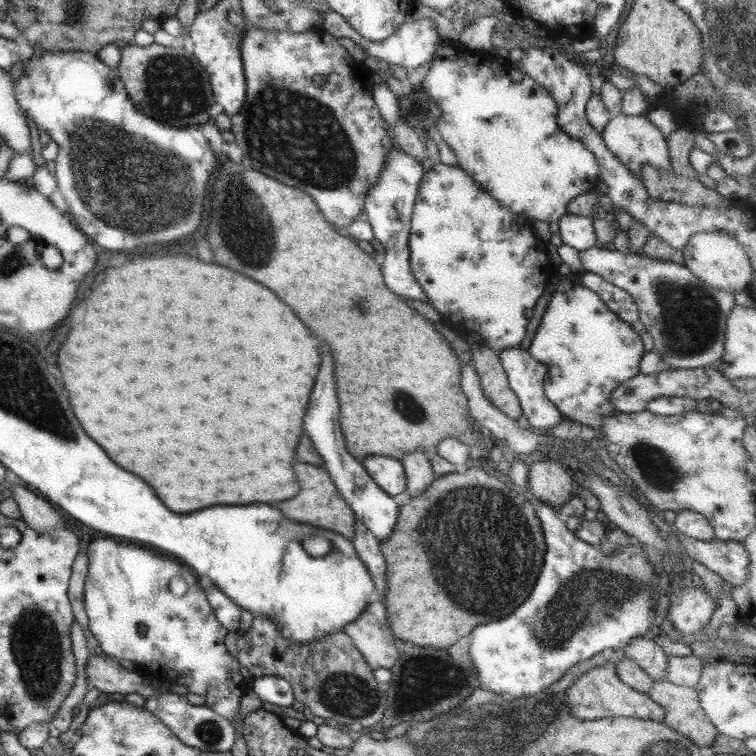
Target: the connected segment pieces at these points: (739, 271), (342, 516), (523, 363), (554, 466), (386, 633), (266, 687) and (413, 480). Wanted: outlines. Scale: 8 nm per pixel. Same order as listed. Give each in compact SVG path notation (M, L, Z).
M700 232L688 239L684 246L685 266L688 267L702 282L708 286L727 290L736 294L748 289L748 284L753 277L751 259L740 244L728 234L718 232Z
M294 464L294 472L300 480L300 494L292 500L280 502L278 506L287 519L308 523L315 527L322 527L351 539L355 535L356 516L348 506L346 499L341 495L338 487L333 483L329 472L323 467L310 466L310 464Z
M520 346L503 348L497 354L500 358L501 365L506 371L510 388L518 397L521 409L528 422L534 428L550 430L562 420L562 414L556 408L556 405L552 404L552 401L545 395L546 367L540 364L538 360L534 360L530 355L529 349L522 349Z
M536 461L528 471L528 494L537 503L550 505L560 510L575 495L575 476L567 467L557 461Z
M368 604L356 621L344 627L343 631L372 670L391 669L394 666L399 657L395 644L397 638L393 635L393 630L390 630L385 604Z
M263 676L255 679L252 689L260 701L282 708L291 708L295 700L291 684L277 676Z
M415 450L407 454L401 461L407 480L405 498L420 497L421 493L425 492L425 489L436 479L431 462L423 450Z

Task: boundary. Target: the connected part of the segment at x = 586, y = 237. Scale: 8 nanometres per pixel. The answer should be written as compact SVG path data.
M566 213L558 221L560 225L560 236L564 244L584 251L592 248L597 243L594 232L594 219L588 216L575 216Z

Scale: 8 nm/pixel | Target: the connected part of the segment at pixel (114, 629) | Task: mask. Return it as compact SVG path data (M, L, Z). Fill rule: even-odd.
M94 538L87 547L87 555L89 559L89 570L84 586L84 605L86 605L87 617L89 618L89 630L92 636L97 640L102 652L105 652L109 657L115 659L131 660L138 664L149 676L153 676L158 679L164 685L182 684L188 688L192 694L198 696L204 696L206 698L207 708L210 708L212 712L216 712L218 715L222 715L227 718L234 726L236 734L242 732L242 718L237 716L238 710L240 710L240 700L244 692L249 689L248 684L244 681L242 674L240 673L241 664L237 659L232 657L226 649L225 638L229 631L220 624L217 620L214 611L210 607L205 590L200 588L188 588L184 596L174 596L170 590L168 590L168 582L172 582L172 578L176 578L178 574L182 574L186 568L182 566L182 563L174 562L174 560L168 560L166 556L162 554L156 554L156 552L150 552L150 550L144 550L144 548L136 548L132 544L122 544L122 542L116 542L116 540L110 540L110 538Z

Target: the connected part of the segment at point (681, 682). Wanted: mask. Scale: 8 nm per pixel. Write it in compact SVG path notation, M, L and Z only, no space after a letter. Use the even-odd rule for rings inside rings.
M693 654L685 657L669 655L664 680L678 686L694 688L701 679L702 669L702 659Z

